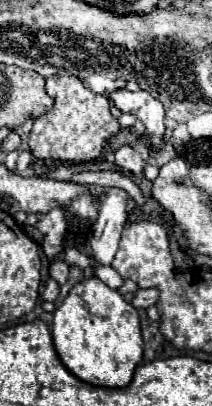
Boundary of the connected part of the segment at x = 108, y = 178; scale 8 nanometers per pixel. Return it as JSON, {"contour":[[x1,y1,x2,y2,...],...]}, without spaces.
{"contour":[[84,171,84,173,74,173,70,180,72,183,80,183,80,185,90,185,90,187,120,187,124,191,130,193,130,197,138,203,138,205,144,205,146,197,142,195,140,187,126,175,122,175,120,171]]}

